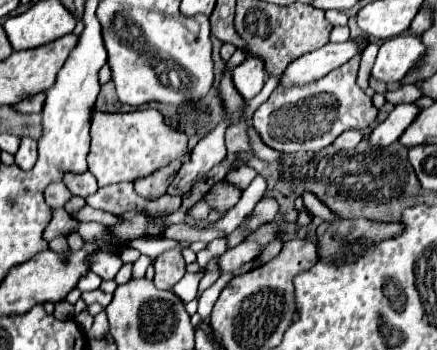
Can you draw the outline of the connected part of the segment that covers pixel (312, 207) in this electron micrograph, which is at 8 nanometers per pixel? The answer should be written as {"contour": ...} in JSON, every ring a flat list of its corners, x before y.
{"contour":[[307,192,307,194,303,194,303,200,305,200,305,208,309,210,309,214,313,214,313,216,321,216,323,220,327,220,327,222,331,222,331,220,335,220,337,216,333,216,331,214,331,210,321,202,321,200,317,200,311,192]]}

